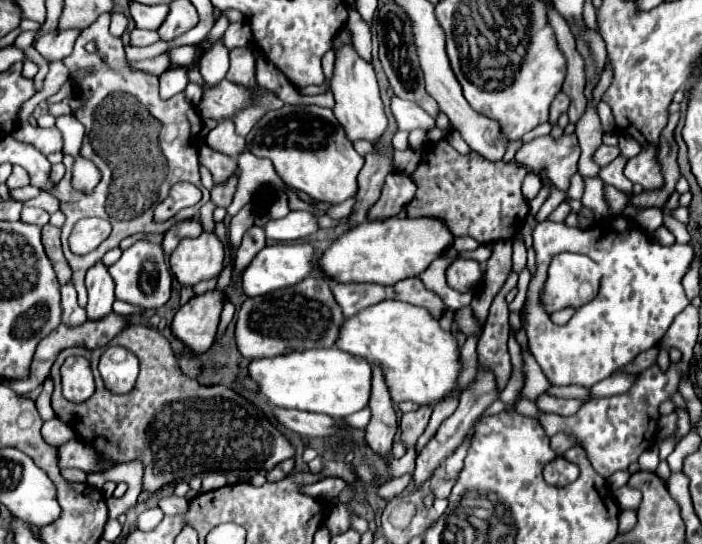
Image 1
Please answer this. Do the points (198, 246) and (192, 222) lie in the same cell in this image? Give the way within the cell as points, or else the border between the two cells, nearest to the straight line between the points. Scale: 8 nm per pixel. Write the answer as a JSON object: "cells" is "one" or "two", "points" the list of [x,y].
{"cells":"two","points":[[169,256],[177,248],[181,239],[185,237],[198,237],[202,231]]}

